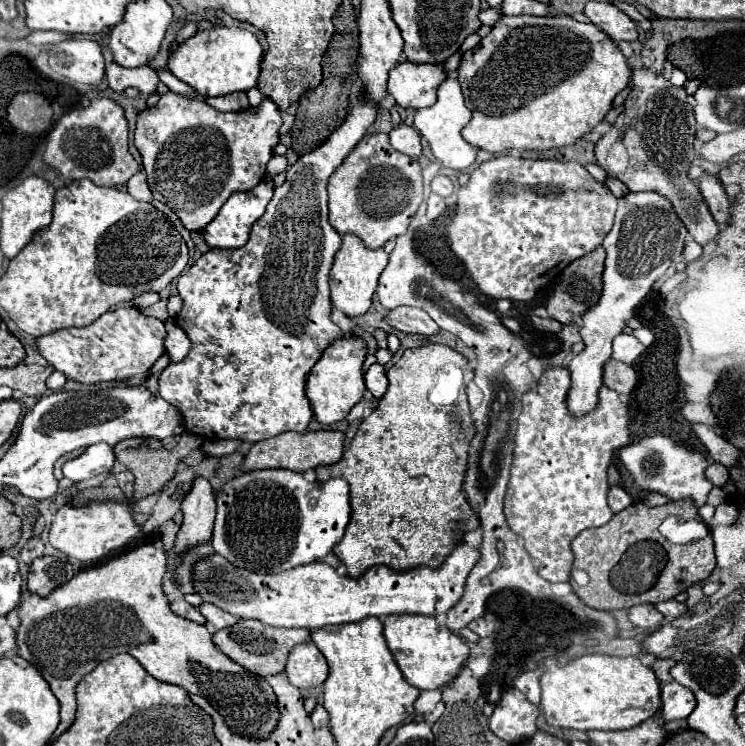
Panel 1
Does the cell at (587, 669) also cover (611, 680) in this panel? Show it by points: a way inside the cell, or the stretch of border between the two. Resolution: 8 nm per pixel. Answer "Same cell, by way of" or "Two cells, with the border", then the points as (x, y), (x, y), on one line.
Same cell, by way of (600, 670)

